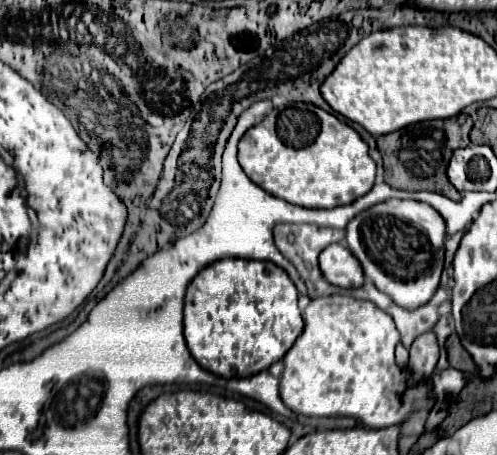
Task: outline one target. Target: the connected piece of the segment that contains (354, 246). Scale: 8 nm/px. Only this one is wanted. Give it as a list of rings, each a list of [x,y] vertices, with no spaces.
[[[389,199],[359,213],[345,231],[349,249],[359,259],[365,277],[397,305],[417,309],[435,295],[443,271],[445,221],[431,205]]]

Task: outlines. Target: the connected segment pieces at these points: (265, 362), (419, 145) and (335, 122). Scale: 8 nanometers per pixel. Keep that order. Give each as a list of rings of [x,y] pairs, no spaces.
[[[221,259],[221,261],[215,261],[213,265],[205,267],[188,286],[185,294],[185,304],[183,312],[183,334],[187,347],[191,347],[191,355],[195,357],[195,361],[219,375],[219,377],[225,377],[225,379],[243,379],[243,377],[251,377],[255,373],[261,373],[261,371],[267,371],[275,361],[281,361],[283,355],[291,349],[291,345],[295,343],[295,339],[301,335],[301,329],[303,329],[303,319],[301,319],[301,313],[299,313],[299,307],[297,307],[297,289],[293,285],[293,281],[287,277],[287,273],[283,269],[279,269],[275,263],[269,263],[269,261],[247,261],[247,259]]]
[[[457,115],[451,119],[437,119],[437,121],[423,121],[415,123],[411,127],[405,127],[401,131],[395,131],[391,135],[377,137],[377,149],[383,157],[383,169],[385,169],[385,183],[403,189],[403,191],[435,191],[443,193],[449,199],[459,201],[461,193],[457,193],[455,187],[447,181],[447,165],[455,149],[469,145],[469,131],[471,131],[471,119],[467,115]]]
[[[293,103],[293,105],[285,107],[285,109],[273,109],[261,123],[257,123],[255,127],[251,127],[251,129],[241,137],[241,141],[239,141],[239,155],[237,155],[237,159],[239,159],[239,165],[243,167],[243,171],[247,173],[247,177],[249,177],[255,185],[259,185],[261,189],[265,189],[267,193],[271,193],[271,195],[275,195],[275,197],[279,197],[279,199],[285,199],[287,203],[295,203],[295,205],[299,205],[299,207],[331,209],[331,207],[347,205],[347,203],[355,201],[357,197],[363,197],[363,195],[373,187],[373,181],[375,181],[375,161],[369,157],[367,151],[369,151],[369,149],[367,149],[367,143],[359,137],[359,133],[353,131],[347,123],[339,121],[335,115],[325,113],[323,109],[319,109],[319,107],[315,107],[315,105],[309,105],[309,103]]]

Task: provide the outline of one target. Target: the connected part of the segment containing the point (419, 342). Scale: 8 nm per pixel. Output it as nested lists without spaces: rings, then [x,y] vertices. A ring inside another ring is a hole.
[[[433,331],[423,333],[409,349],[409,371],[417,381],[431,377],[439,361],[439,343]]]

